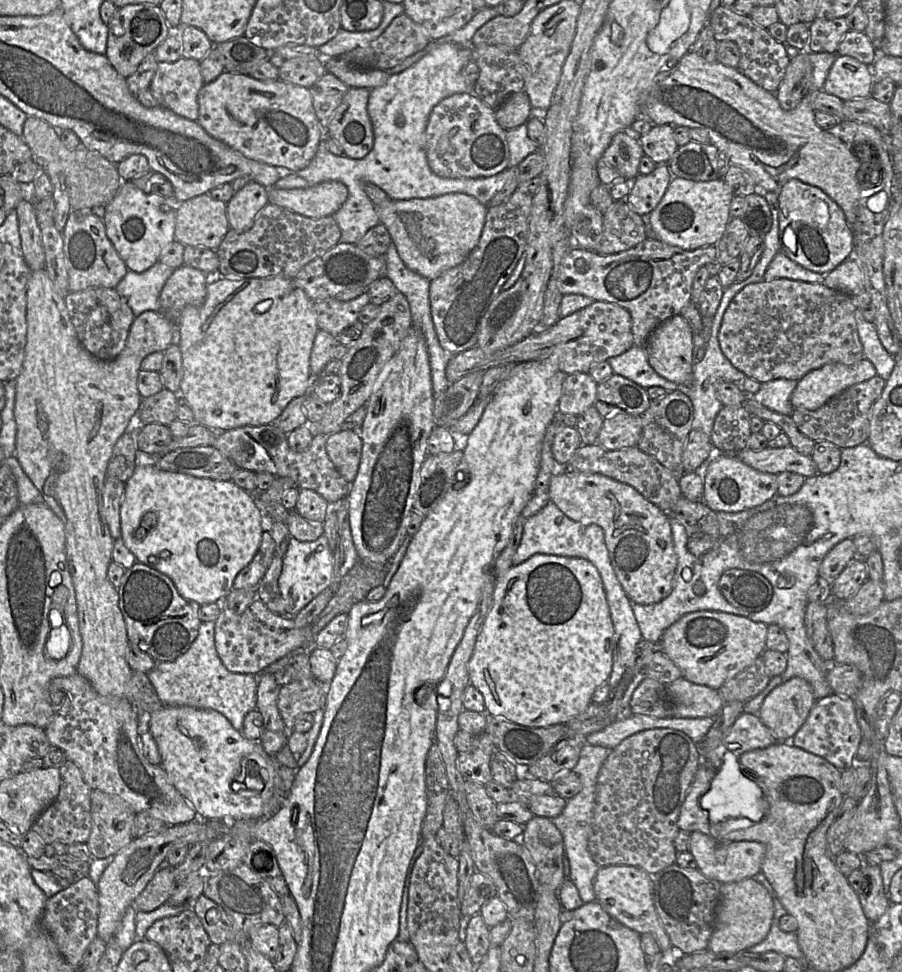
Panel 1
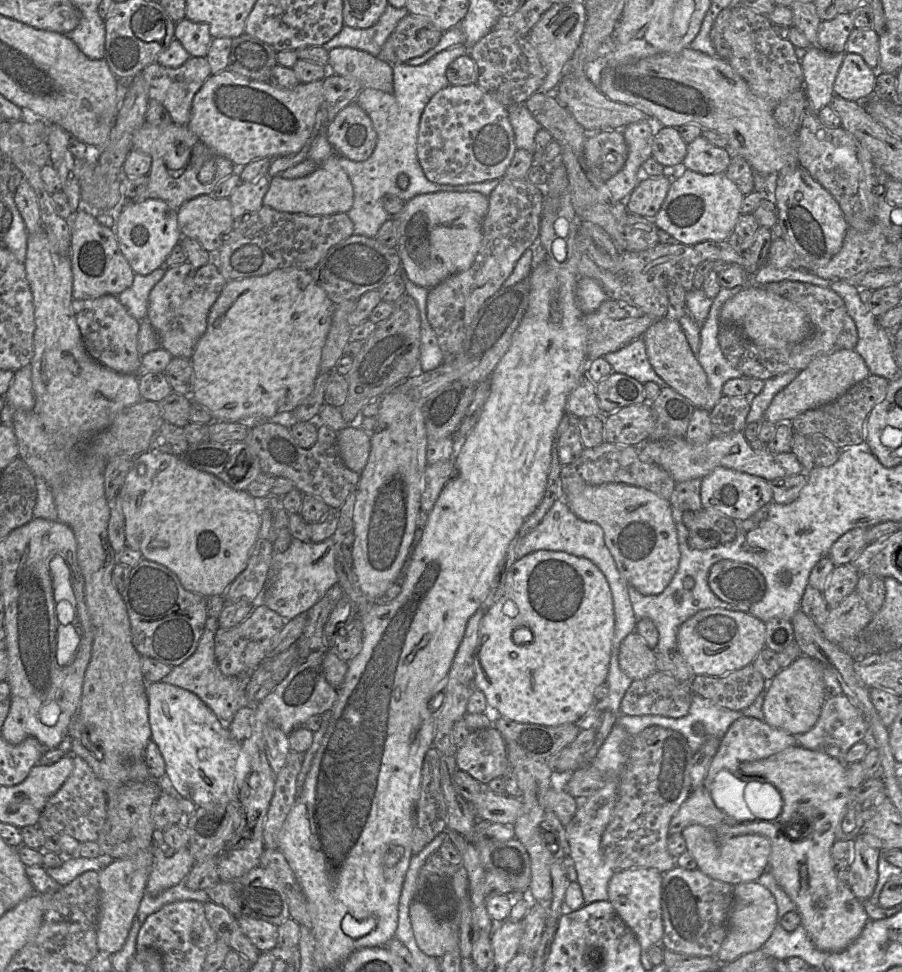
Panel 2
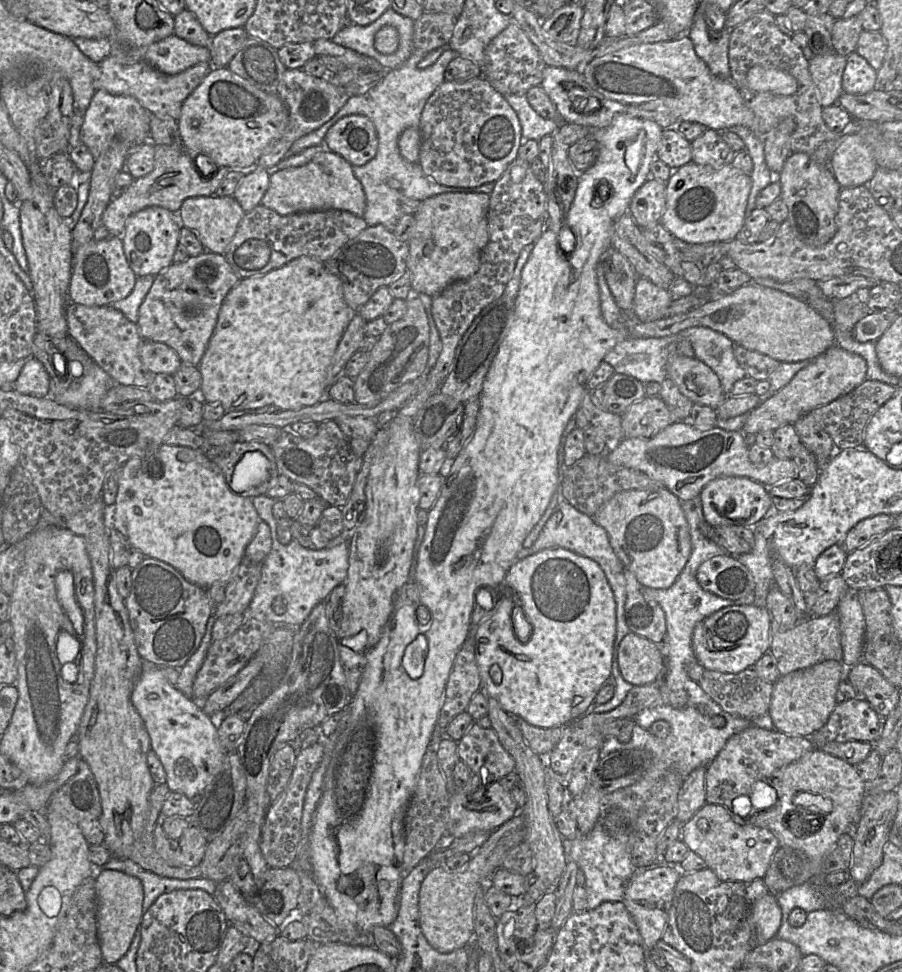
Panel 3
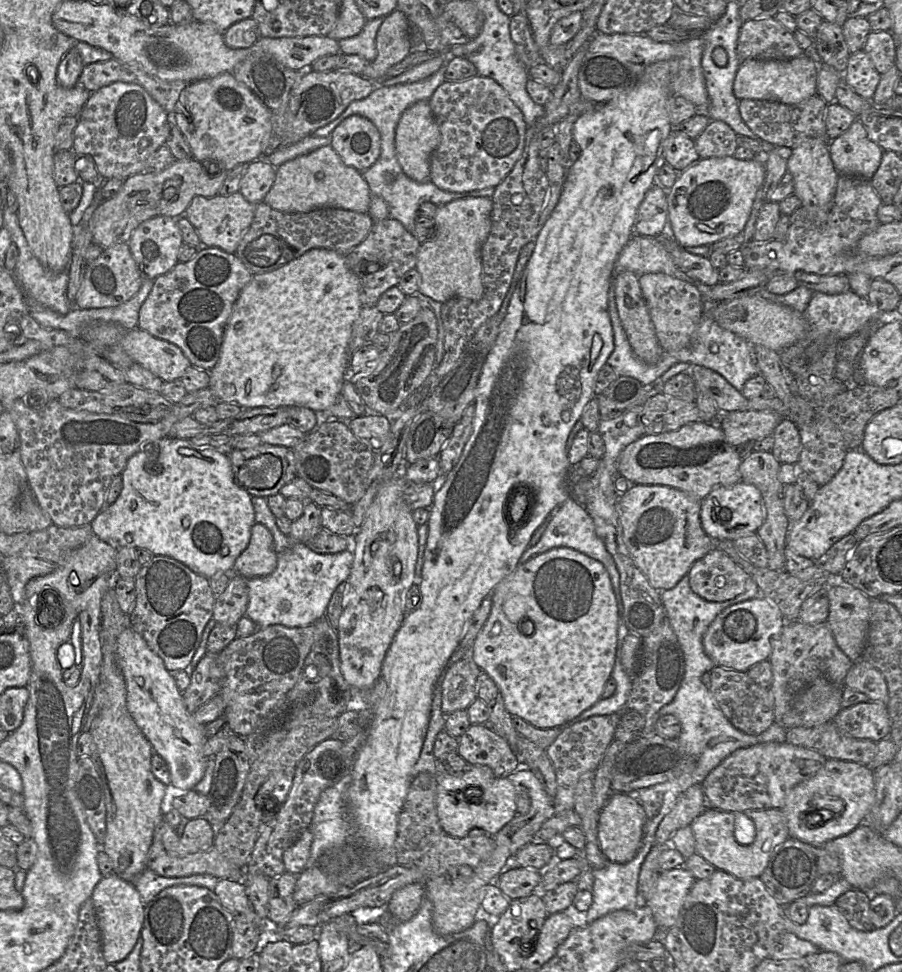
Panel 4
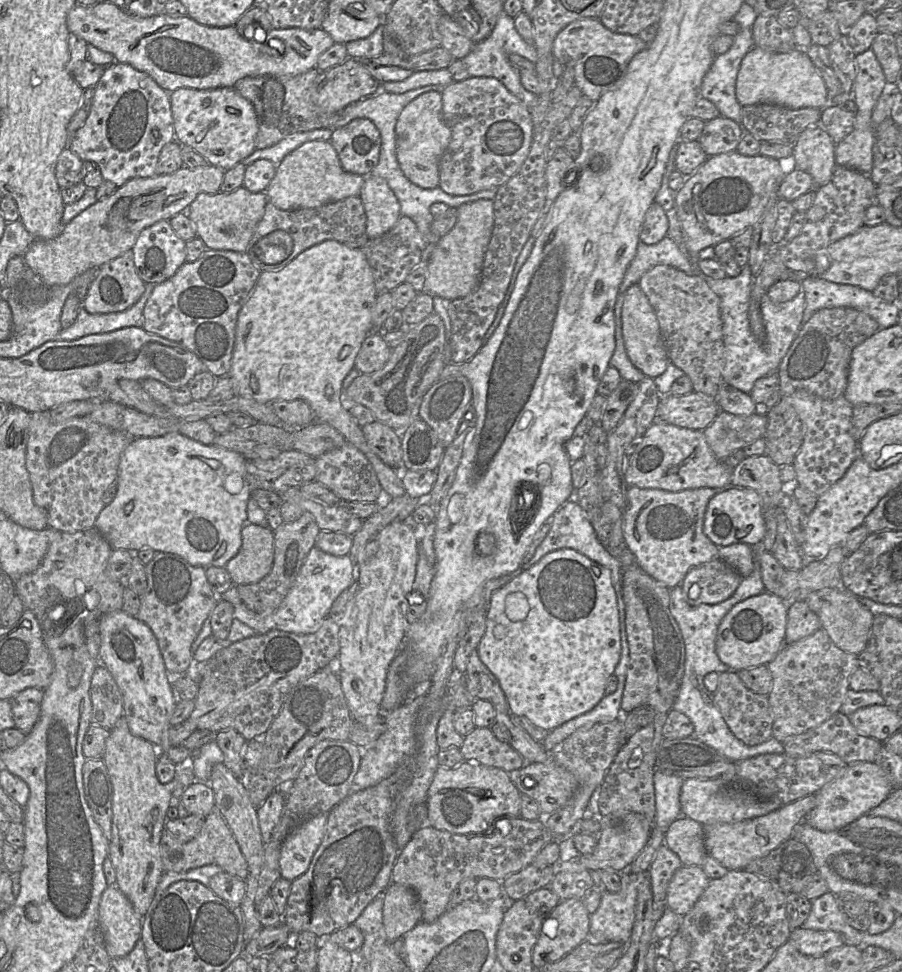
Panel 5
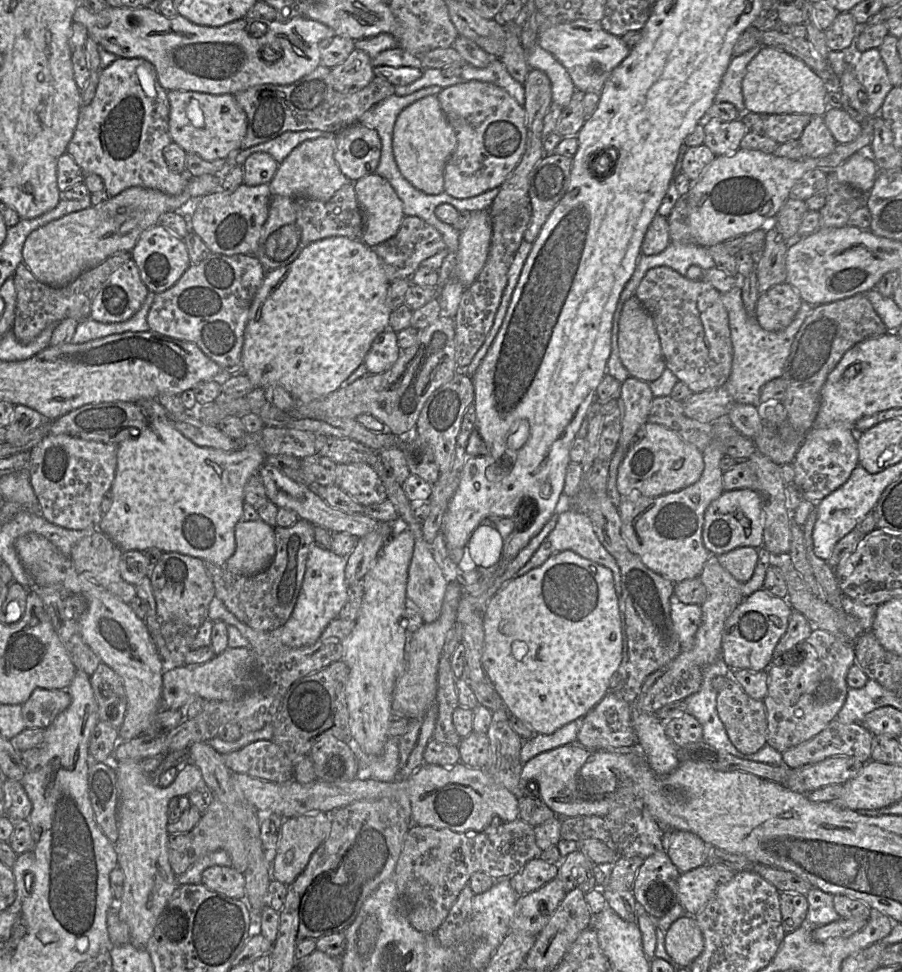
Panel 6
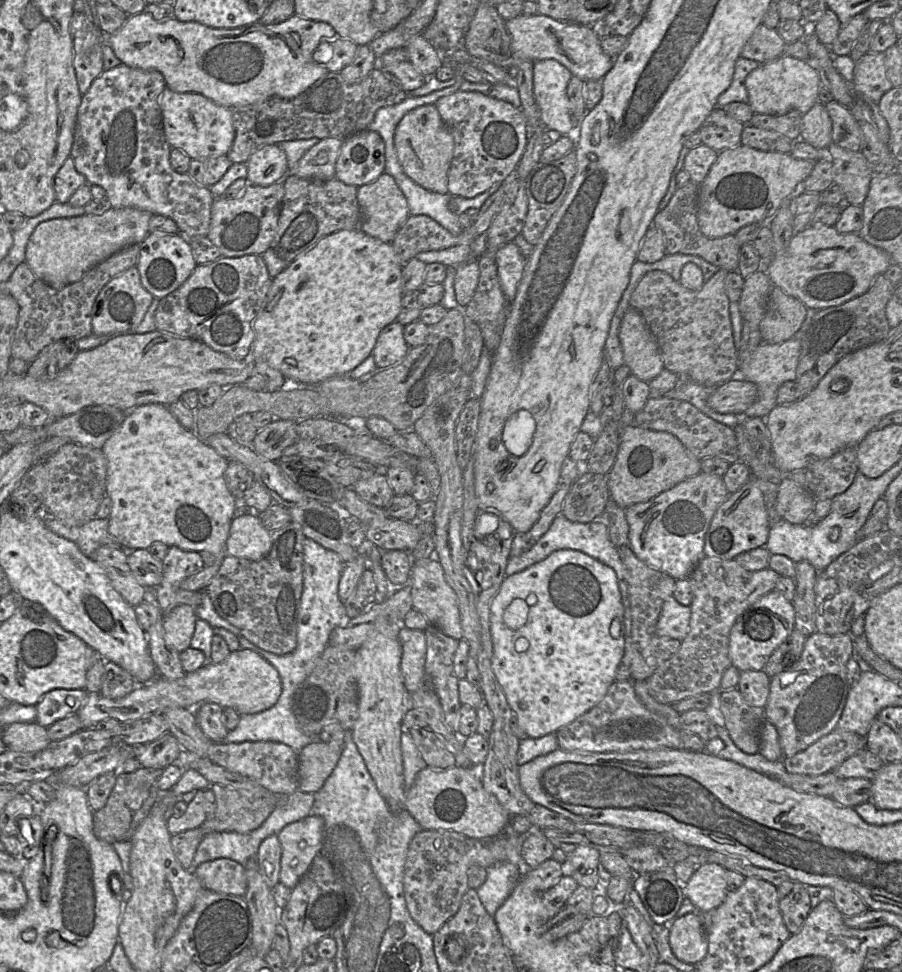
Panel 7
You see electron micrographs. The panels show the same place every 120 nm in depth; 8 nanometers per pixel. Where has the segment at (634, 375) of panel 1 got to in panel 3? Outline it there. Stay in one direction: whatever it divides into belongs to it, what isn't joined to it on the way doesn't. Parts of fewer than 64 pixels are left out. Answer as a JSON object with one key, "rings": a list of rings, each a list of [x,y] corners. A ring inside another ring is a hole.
{"rings":[[[670,335],[670,336],[665,336],[665,337],[661,337],[661,338],[652,338],[652,337],[648,337],[648,338],[630,338],[630,339],[624,339],[622,341],[620,341],[619,343],[617,343],[613,349],[611,349],[603,358],[603,361],[609,363],[614,371],[616,373],[621,373],[621,374],[625,374],[625,375],[629,375],[632,376],[634,378],[636,378],[637,380],[641,381],[642,383],[648,383],[648,382],[658,382],[658,383],[662,383],[664,381],[664,379],[667,377],[666,375],[666,363],[667,363],[667,359],[669,357],[670,354],[673,354],[676,352],[676,346],[678,344],[678,342],[681,339],[687,339],[688,337],[684,337],[684,338],[674,338],[674,335]]]}

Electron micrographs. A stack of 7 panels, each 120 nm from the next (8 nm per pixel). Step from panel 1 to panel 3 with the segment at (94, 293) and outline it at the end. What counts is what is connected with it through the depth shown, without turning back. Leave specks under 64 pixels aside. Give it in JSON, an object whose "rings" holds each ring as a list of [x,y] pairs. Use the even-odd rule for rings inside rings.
{"rings":[[[68,302],[66,306],[68,333],[86,353],[116,382],[146,388],[152,380],[150,372],[139,357],[139,346],[144,340],[136,323],[111,305],[86,306]]]}

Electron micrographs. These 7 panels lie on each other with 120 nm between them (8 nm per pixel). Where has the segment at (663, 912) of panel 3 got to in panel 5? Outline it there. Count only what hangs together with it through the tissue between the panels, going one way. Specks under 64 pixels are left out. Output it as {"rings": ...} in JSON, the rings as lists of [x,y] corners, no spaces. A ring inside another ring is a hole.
{"rings":[[[682,865],[668,884],[666,907],[684,916],[698,901],[709,880],[701,866]]]}

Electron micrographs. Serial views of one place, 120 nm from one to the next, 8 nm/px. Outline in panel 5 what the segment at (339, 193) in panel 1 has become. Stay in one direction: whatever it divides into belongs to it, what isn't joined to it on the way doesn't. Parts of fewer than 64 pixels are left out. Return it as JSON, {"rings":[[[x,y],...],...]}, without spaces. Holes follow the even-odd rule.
{"rings":[[[330,141],[303,143],[276,165],[276,173],[265,193],[268,202],[281,210],[317,208],[330,202],[359,196],[365,177],[346,172]]]}

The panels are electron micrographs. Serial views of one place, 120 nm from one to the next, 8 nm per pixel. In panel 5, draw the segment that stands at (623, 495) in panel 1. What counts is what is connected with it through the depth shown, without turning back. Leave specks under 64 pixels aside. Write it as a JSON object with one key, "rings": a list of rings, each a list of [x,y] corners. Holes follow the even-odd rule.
{"rings":[[[627,489],[623,515],[623,536],[640,568],[672,589],[681,584],[693,568],[718,557],[718,549],[704,533],[704,517],[710,499],[719,490],[687,489],[670,492],[659,489]]]}

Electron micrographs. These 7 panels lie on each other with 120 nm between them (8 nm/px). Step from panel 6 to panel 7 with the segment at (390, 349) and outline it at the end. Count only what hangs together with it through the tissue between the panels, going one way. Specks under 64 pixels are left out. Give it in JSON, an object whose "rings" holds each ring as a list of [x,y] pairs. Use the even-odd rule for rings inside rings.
{"rings":[[[398,322],[387,325],[379,334],[372,350],[377,369],[387,369],[402,361],[410,347],[404,339],[404,326]]]}

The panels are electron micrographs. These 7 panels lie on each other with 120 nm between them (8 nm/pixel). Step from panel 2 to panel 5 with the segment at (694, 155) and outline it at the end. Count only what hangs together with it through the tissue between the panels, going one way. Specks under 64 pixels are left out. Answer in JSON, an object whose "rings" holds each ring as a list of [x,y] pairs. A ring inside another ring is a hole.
{"rings":[[[718,116],[705,122],[698,142],[710,157],[735,151],[744,133],[743,127],[734,120]]]}

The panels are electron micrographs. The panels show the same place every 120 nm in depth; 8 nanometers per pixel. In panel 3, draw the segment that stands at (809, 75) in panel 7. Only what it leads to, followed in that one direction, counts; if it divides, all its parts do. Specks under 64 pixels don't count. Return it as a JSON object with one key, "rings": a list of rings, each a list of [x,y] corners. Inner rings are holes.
{"rings":[[[761,65],[753,66],[746,75],[747,85],[757,92],[788,96],[797,91],[798,82],[786,71]]]}

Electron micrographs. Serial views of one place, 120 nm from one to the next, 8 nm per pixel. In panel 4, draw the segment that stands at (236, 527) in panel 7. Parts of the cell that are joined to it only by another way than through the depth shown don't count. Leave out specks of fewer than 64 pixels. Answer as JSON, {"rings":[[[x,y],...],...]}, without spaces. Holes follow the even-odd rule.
{"rings":[[[255,522],[251,527],[251,536],[247,547],[237,557],[232,573],[246,579],[271,574],[277,565],[274,540],[269,529]]]}

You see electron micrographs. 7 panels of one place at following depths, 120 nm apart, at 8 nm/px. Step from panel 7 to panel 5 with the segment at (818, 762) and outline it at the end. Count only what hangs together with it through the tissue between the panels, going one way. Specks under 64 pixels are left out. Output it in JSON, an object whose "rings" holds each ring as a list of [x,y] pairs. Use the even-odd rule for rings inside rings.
{"rings":[[[839,711],[820,725],[783,742],[784,753],[792,757],[804,757],[815,752],[830,752],[839,756],[847,765],[857,762],[874,762],[882,742],[859,734],[847,715]]]}

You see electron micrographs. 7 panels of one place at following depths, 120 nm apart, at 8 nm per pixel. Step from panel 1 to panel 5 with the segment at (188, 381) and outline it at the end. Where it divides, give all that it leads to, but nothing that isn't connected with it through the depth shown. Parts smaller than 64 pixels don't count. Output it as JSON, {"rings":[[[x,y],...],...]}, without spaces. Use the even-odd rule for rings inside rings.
{"rings":[[[326,240],[316,244],[297,255],[292,261],[280,270],[261,272],[251,294],[241,308],[236,326],[235,343],[231,362],[231,369],[228,375],[233,381],[235,396],[252,398],[260,403],[271,404],[277,400],[293,401],[303,400],[312,409],[316,421],[322,421],[333,426],[345,440],[360,450],[371,463],[380,485],[383,490],[383,498],[395,498],[406,494],[400,473],[387,466],[368,445],[362,428],[358,425],[351,413],[341,403],[342,384],[345,377],[355,366],[356,356],[365,338],[369,334],[372,319],[372,308],[377,297],[373,272],[367,262],[363,251],[359,248],[352,248],[334,240]]]}

